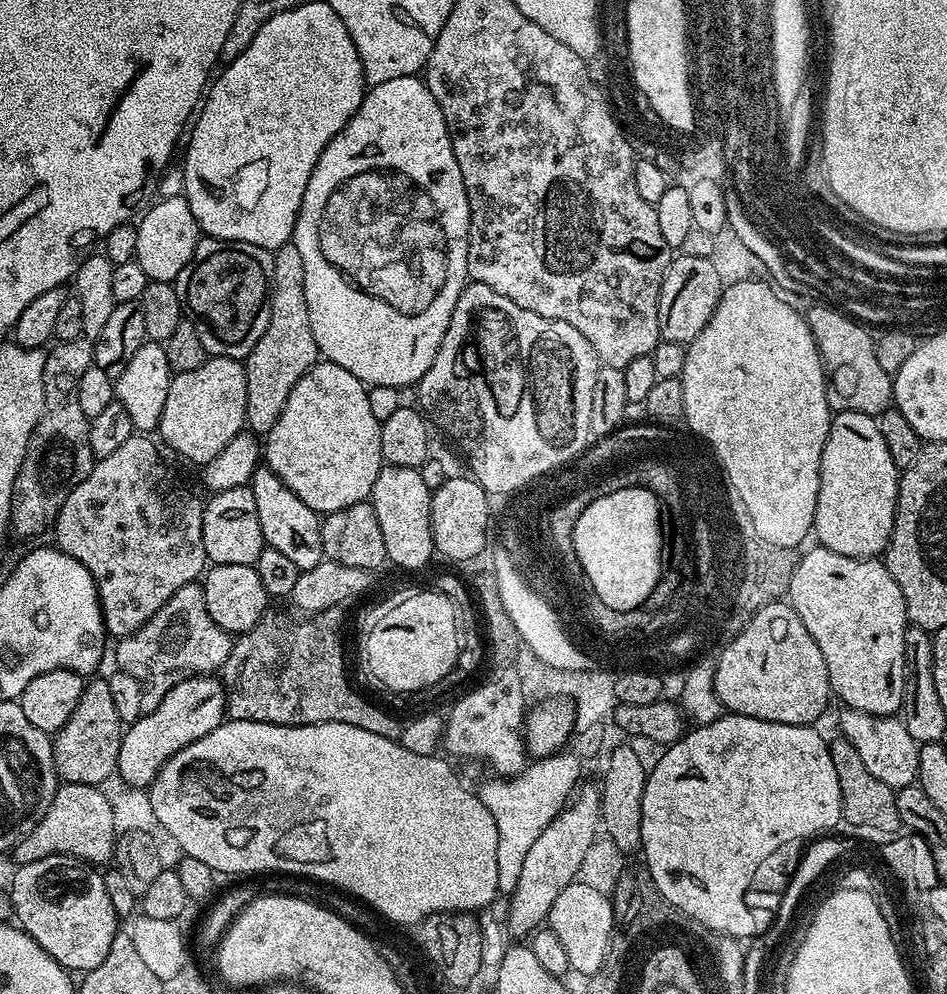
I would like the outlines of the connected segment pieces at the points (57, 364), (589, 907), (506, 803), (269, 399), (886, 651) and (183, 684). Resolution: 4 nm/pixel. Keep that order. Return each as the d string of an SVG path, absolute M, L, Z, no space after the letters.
M85 338L61 340L47 349L42 370L44 412L30 434L18 478L14 478L10 521L13 537L40 536L47 528L49 531L55 525L62 502L66 502L70 490L90 474L94 463L88 437L90 418L82 414L82 406L78 406L78 378L82 378L93 364L94 344Z
M573 882L554 898L554 906L550 906L547 927L558 934L567 956L570 958L570 969L581 972L584 976L592 976L600 969L610 955L613 934L613 911L609 893L599 892L593 886Z
M556 753L529 763L517 776L491 779L478 788L478 795L493 815L498 829L499 893L510 896L517 888L527 851L534 846L535 839L560 813L577 789L579 781L576 779L576 762L567 758L565 753Z
M294 242L275 249L270 322L266 322L266 330L262 330L262 338L254 342L254 350L250 350L250 354L243 361L246 374L246 424L257 434L267 434L274 426L274 422L278 422L286 406L286 398L290 398L290 390L294 390L298 378L302 378L302 374L309 372L318 360L314 330L310 330L310 310L306 306L305 278L306 270L302 270L302 254L298 254L298 246Z
M813 546L805 556L801 555L796 561L796 568L788 583L786 593L787 603L791 604L798 618L802 618L802 626L810 630L814 642L818 642L818 650L822 650L822 658L826 658L826 670L828 681L832 687L835 699L841 700L841 705L857 708L863 712L869 712L875 716L896 716L904 707L904 683L908 680L908 655L906 654L906 634L910 627L908 611L906 610L906 598L902 598L902 590L898 590L898 582L890 574L890 570L879 559L869 558L859 560L842 554L834 554L834 550Z
M212 674L188 676L168 689L154 711L145 712L133 724L127 725L120 737L116 771L124 783L133 790L147 789L156 777L156 771L170 757L178 754L178 750L182 750L190 742L198 742L198 738L210 734L210 730L224 723L225 695L223 683Z

